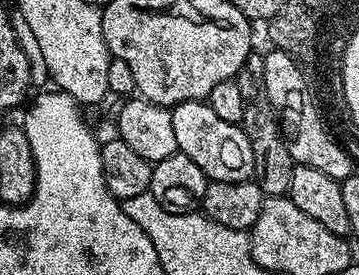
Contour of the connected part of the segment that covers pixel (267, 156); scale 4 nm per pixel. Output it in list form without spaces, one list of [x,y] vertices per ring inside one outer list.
[[[251,53],[238,70],[236,81],[240,85],[240,93],[244,96],[244,117],[240,124],[242,132],[248,137],[248,145],[252,145],[254,158],[253,182],[260,185],[263,196],[282,197],[292,185],[292,169],[296,166],[292,153],[288,153],[286,136],[282,134],[282,125],[274,106],[266,98],[264,85],[264,58],[261,54]]]

